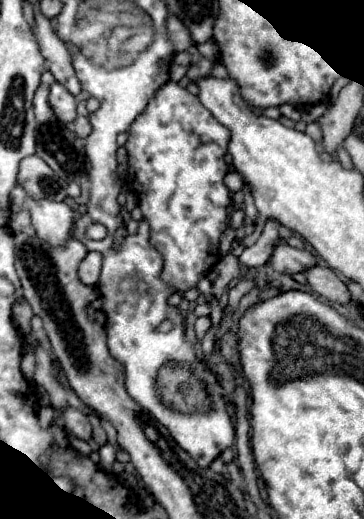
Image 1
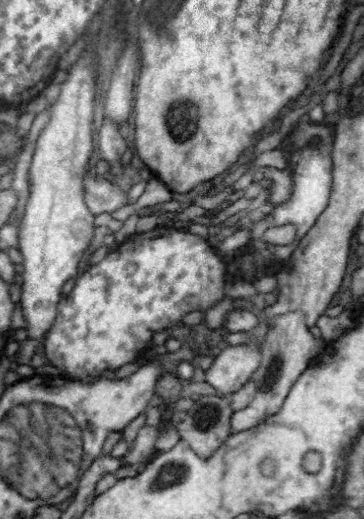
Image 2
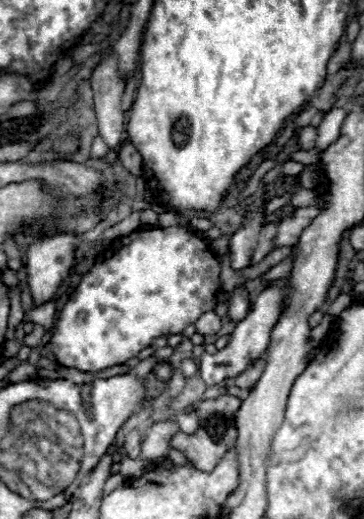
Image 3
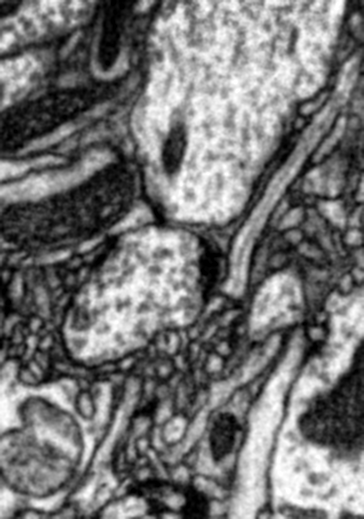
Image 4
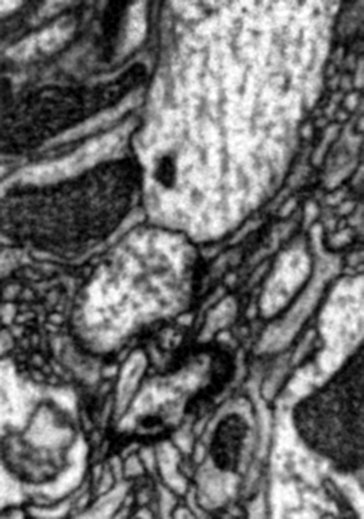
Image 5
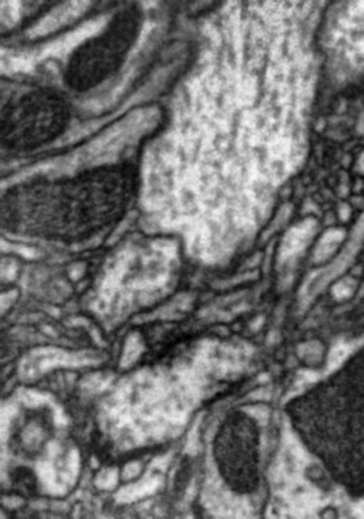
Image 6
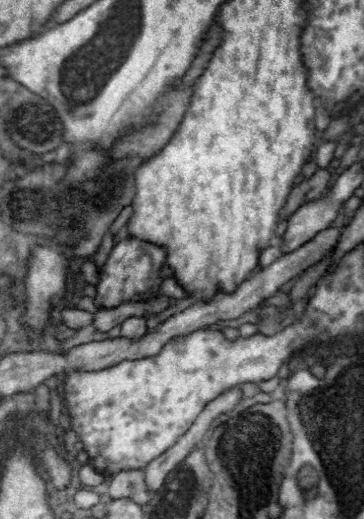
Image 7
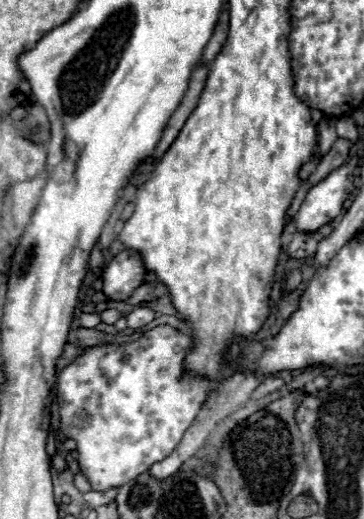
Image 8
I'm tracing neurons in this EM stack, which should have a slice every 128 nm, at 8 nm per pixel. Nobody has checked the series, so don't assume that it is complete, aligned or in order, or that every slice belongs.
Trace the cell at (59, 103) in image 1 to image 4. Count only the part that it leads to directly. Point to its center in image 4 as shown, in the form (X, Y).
(175, 430)

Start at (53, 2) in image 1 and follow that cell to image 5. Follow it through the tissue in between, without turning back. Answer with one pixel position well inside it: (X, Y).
(17, 518)

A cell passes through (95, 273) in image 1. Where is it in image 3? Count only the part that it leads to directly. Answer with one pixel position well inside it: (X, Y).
(239, 305)

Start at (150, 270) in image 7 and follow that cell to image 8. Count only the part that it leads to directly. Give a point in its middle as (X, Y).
(126, 273)

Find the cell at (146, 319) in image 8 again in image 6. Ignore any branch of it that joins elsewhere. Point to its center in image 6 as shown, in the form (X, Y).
(135, 347)

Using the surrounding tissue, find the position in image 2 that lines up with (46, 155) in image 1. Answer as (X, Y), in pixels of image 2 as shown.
(178, 431)

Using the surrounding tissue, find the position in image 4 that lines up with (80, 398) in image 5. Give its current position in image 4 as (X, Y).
(80, 398)

